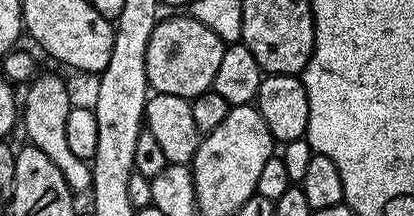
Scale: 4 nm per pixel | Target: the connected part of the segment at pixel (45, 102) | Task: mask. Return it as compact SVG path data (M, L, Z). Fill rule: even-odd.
M40 72L27 83L25 90L28 91L22 94L22 130L24 126L28 133L27 141L50 156L54 168L62 172L73 195L87 195L92 188L92 167L85 159L74 156L74 151L66 140L66 116L70 116L74 105L74 99L68 95L67 84L54 74Z

